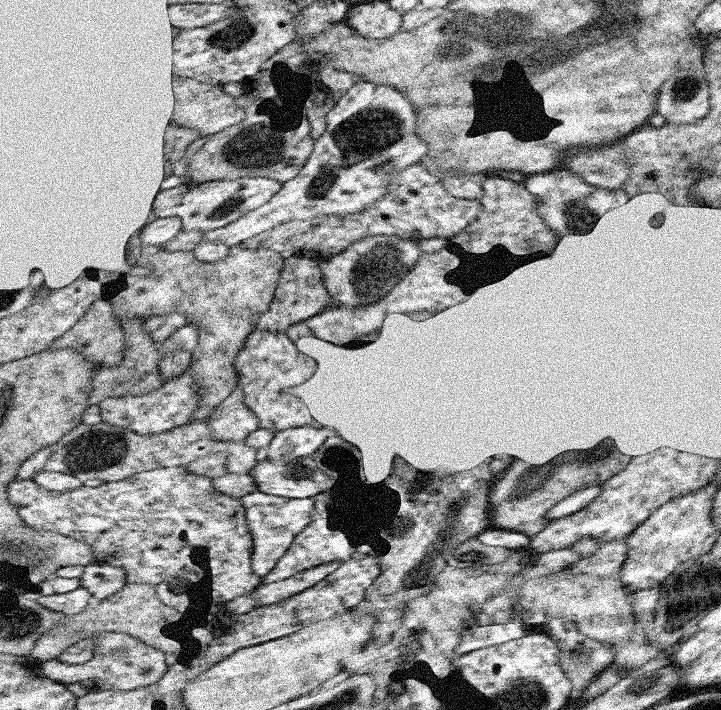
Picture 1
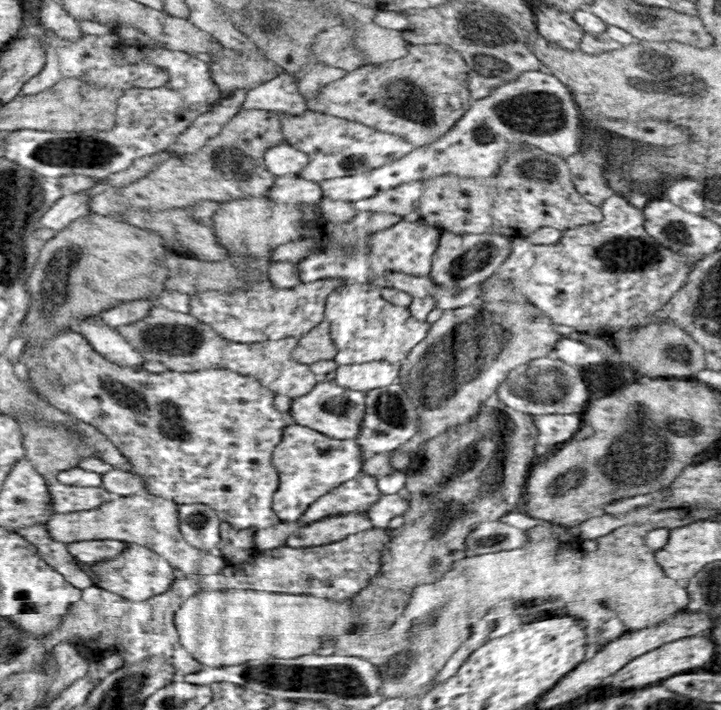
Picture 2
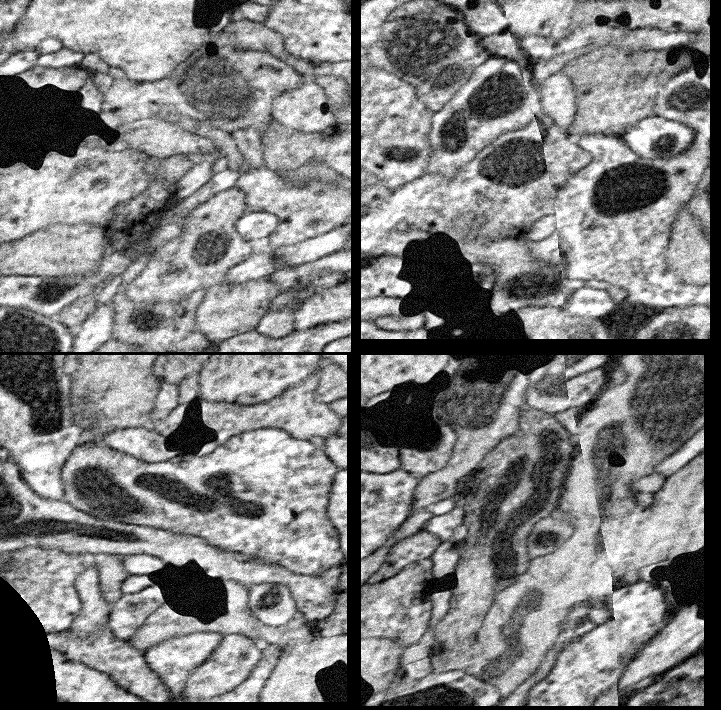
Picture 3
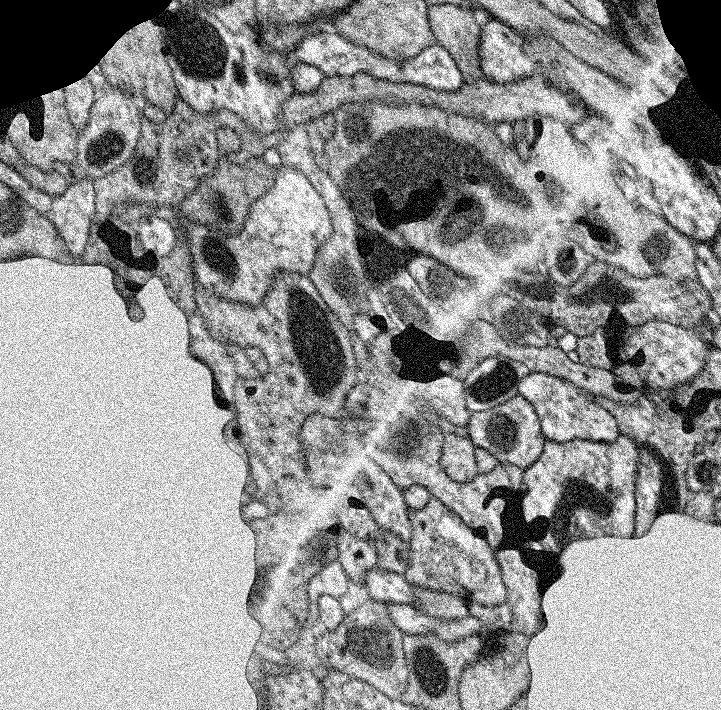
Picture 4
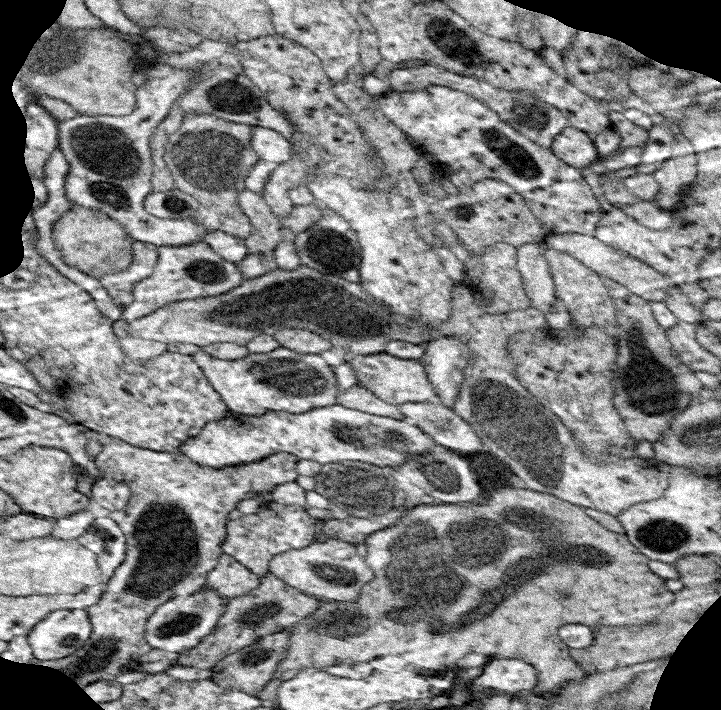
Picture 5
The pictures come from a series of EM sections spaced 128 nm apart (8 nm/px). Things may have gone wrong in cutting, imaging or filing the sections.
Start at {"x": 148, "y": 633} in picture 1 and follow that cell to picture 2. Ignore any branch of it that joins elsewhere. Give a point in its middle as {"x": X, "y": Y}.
{"x": 152, "y": 522}

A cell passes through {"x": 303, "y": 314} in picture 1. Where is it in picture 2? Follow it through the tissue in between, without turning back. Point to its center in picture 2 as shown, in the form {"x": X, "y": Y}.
{"x": 414, "y": 248}

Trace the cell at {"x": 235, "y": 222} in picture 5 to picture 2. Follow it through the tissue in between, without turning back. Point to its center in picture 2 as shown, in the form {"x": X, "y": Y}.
{"x": 234, "y": 166}

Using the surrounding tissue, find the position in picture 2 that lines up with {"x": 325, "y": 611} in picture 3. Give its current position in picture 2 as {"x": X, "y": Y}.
{"x": 242, "y": 559}

